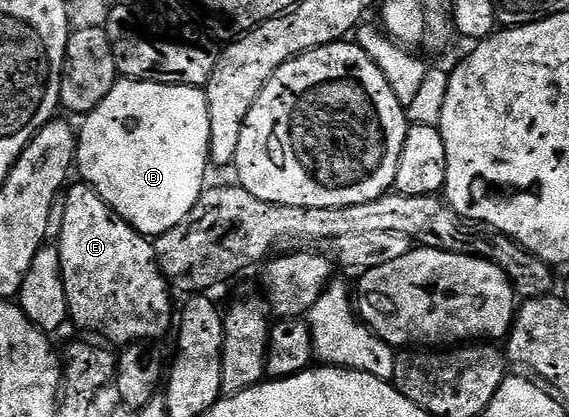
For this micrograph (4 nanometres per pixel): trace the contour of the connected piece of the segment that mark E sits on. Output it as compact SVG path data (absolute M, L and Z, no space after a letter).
M76 184L64 190L63 231L55 242L67 295L68 320L81 329L102 333L106 342L117 347L156 342L156 337L174 328L175 305L173 309L174 294L161 272L154 242L136 233L92 187Z

